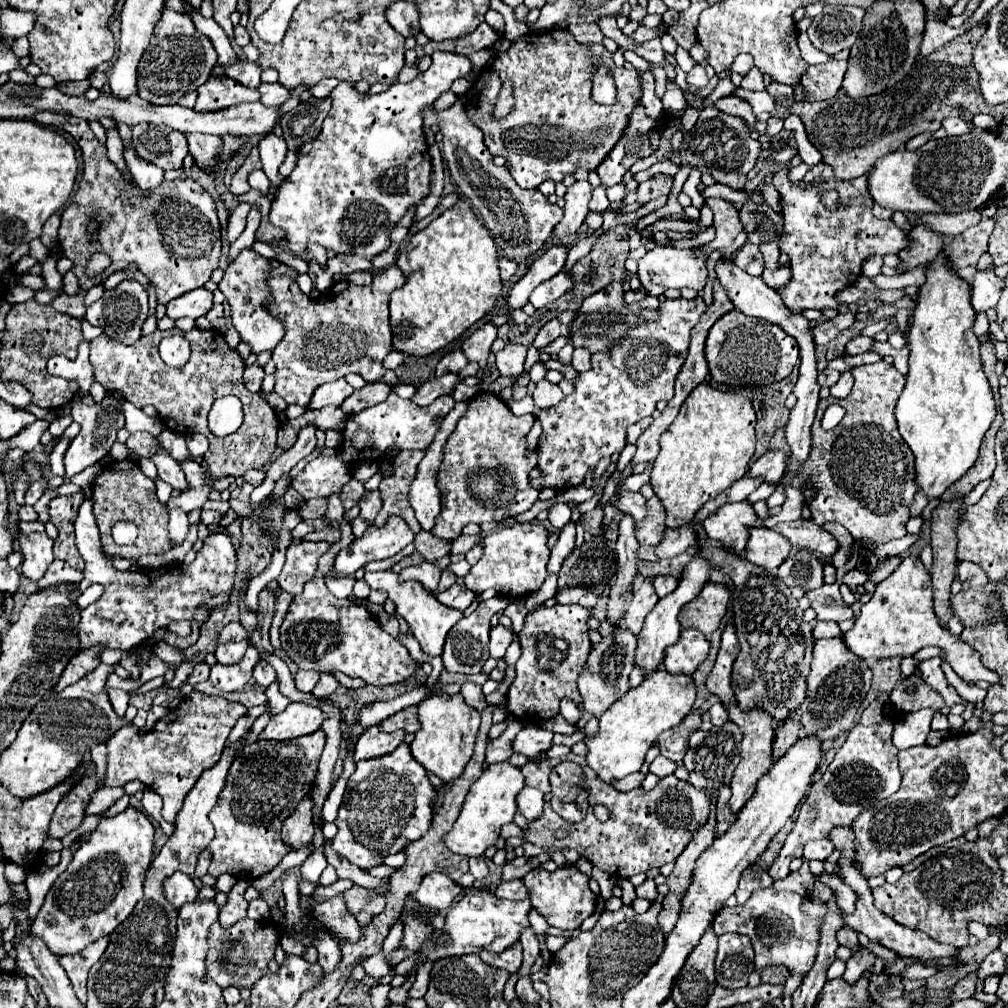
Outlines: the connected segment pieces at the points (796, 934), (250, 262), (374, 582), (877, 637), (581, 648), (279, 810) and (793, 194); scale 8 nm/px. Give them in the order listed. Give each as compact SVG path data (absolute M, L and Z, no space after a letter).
M757 889L747 899L747 903L737 907L723 907L713 919L713 929L715 935L723 935L723 933L747 935L753 943L757 971L763 971L773 965L783 965L789 969L791 975L805 977L815 963L823 919L805 917L801 905L803 905L803 897L799 893Z
M243 249L239 253L239 257L235 261L231 261L231 265L227 267L227 271L219 283L219 289L229 299L229 305L231 305L233 327L239 331L241 341L245 341L251 347L251 353L273 351L285 333L281 321L275 321L275 317L271 317L263 309L263 297L267 297L267 293L263 293L263 277L269 277L267 271L269 269L267 269L265 257L261 257L253 249Z
M393 571L365 573L365 581L369 583L371 589L383 589L389 595L389 599L397 607L397 613L411 625L411 631L413 631L415 639L421 643L421 649L427 655L441 655L445 637L447 637L449 629L461 619L461 611L451 609L451 607L439 603L435 593L427 591L419 581L403 581L401 583L399 581L399 573L393 573Z
M911 555L901 561L901 565L877 585L873 597L867 605L861 607L859 617L851 631L843 633L845 647L855 653L861 659L883 659L893 655L913 655L921 647L937 645L945 651L945 657L949 665L955 669L955 673L965 681L987 681L991 685L999 683L1001 677L987 669L981 663L979 653L965 643L961 637L955 637L947 627L941 627L935 611L933 611L933 587L931 577L927 575L923 563L919 557Z
M555 605L551 609L541 607L535 609L533 613L527 615L523 629L517 633L519 643L521 643L521 659L517 661L517 677L509 687L507 693L507 709L513 715L533 715L533 719L545 719L545 715L557 715L559 713L559 701L561 699L571 699L571 701L581 701L579 689L577 689L577 679L581 671L587 667L587 657L591 651L591 641L589 641L589 617L591 609L579 607L579 605Z
M317 729L315 733L297 737L293 743L255 741L243 749L231 765L219 805L211 811L215 837L209 845L213 853L209 875L219 877L229 873L237 879L257 879L285 857L285 845L279 841L281 823L307 797L323 747L325 731Z
M823 161L811 167L803 183L821 175L825 179L821 189L833 189L839 193L837 207L831 211L819 199L819 191L803 189L801 183L791 183L789 171L791 165L785 165L773 173L773 185L779 191L781 213L785 217L779 249L789 255L791 267L791 281L777 291L786 307L794 314L802 313L805 309L837 309L841 305L841 301L837 301L837 293L859 279L861 265L871 255L897 255L909 245L909 233L899 229L891 219L873 217L873 199L867 187L867 175L851 181L841 181L835 179L833 167L825 165Z

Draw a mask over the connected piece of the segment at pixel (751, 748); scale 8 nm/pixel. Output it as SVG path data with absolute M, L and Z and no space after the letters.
M731 703L729 705L729 721L733 721L739 729L741 729L741 761L735 769L735 775L731 779L731 799L729 799L729 805L731 809L737 813L753 795L755 791L755 785L759 781L759 777L763 777L763 773L767 773L767 769L771 767L773 759L771 759L771 743L773 743L773 719L771 719L771 713L767 713L763 707L755 705L751 709L741 709L739 703Z

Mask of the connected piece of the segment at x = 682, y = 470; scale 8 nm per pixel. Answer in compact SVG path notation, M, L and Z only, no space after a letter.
M701 381L695 391L689 393L677 419L669 425L669 429L661 437L661 451L653 463L651 485L655 495L663 501L667 509L667 527L675 529L693 521L695 513L735 481L739 481L747 473L747 463L755 453L755 409L751 401L735 391L721 391L713 387L709 381Z

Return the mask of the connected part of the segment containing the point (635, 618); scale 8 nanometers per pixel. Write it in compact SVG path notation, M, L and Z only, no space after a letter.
M643 583L637 591L635 591L635 597L625 613L625 625L627 629L637 637L641 633L641 627L643 627L643 621L645 617L651 613L651 609L657 605L659 597L653 589L651 583Z

